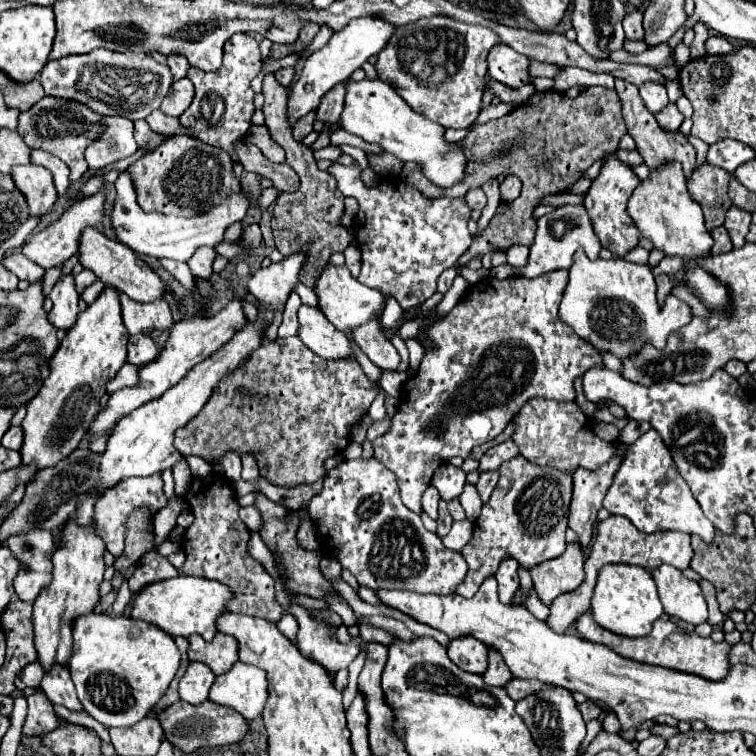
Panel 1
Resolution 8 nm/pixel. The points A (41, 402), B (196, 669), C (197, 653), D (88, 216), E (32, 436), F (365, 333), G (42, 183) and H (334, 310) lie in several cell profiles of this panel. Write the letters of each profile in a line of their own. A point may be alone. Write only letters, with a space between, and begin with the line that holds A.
A E
B
C
D
F
G
H

